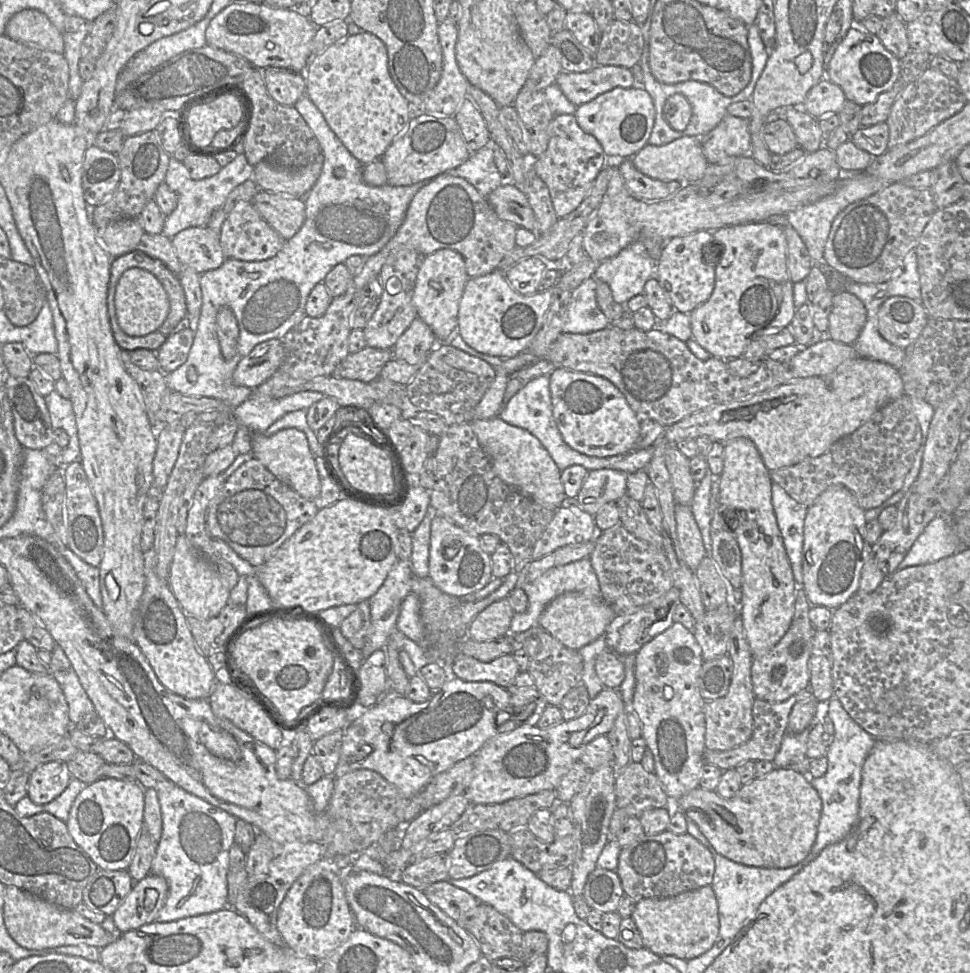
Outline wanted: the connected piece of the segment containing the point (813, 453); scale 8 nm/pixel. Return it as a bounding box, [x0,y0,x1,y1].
[661,357,903,471]

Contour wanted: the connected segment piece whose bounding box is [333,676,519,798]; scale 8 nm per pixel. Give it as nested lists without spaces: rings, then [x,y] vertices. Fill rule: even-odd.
[[[454,676],[449,677],[439,690],[432,691],[431,698],[422,703],[414,703],[389,690],[377,704],[361,710],[358,717],[344,728],[340,758],[333,776],[337,778],[359,769],[372,770],[395,786],[404,797],[411,798],[434,776],[475,755],[489,739],[509,733],[519,726],[519,722],[512,718],[511,696],[506,688],[494,683],[466,682]],[[499,712],[511,714],[511,719],[501,726],[495,722]]]

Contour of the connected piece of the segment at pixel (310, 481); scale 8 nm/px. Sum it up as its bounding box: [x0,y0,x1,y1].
[251,428,320,499]

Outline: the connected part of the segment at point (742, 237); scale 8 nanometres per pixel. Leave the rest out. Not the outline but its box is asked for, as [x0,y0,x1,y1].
[690,221,796,360]

